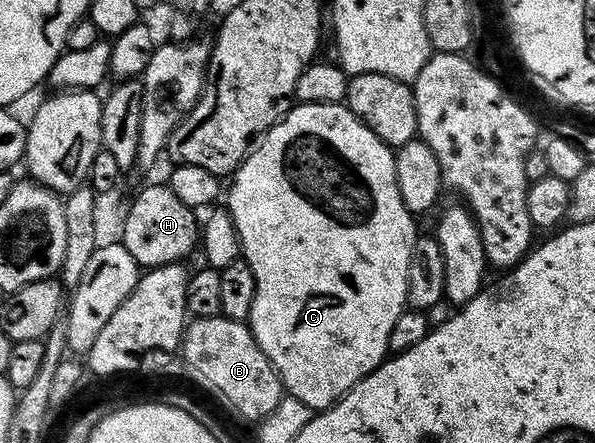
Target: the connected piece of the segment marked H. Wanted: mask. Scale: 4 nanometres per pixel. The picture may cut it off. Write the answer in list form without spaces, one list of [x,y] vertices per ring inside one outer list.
[[[166,183],[151,184],[148,188],[140,190],[133,204],[128,205],[125,214],[125,224],[123,226],[122,243],[129,250],[134,260],[140,267],[159,267],[165,264],[180,263],[199,242],[199,222],[195,220],[196,213],[194,209],[185,206]]]

